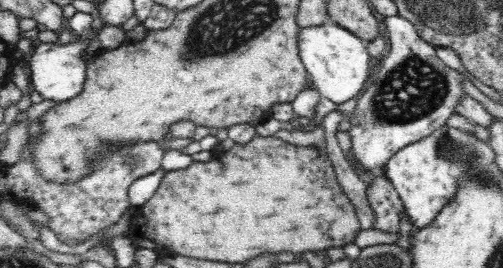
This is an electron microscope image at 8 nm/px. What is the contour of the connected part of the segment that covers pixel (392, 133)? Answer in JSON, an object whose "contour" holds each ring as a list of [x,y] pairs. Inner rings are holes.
{"contour":[[[399,16],[387,17],[385,18],[385,42],[388,43],[387,52],[384,53],[381,59],[381,66],[377,72],[372,77],[364,89],[364,92],[357,98],[357,109],[353,111],[350,115],[351,119],[349,122],[351,126],[349,128],[349,133],[351,134],[351,141],[353,144],[353,153],[357,157],[357,161],[361,163],[363,169],[371,169],[376,174],[380,174],[381,167],[386,165],[387,161],[397,153],[400,149],[403,149],[406,145],[424,140],[429,137],[433,132],[436,132],[439,128],[446,125],[448,119],[455,113],[457,113],[457,105],[463,101],[463,98],[469,96],[463,88],[463,83],[469,81],[469,79],[461,72],[451,67],[448,67],[441,59],[437,58],[436,49],[431,45],[428,45],[425,41],[421,40],[418,32],[414,29],[411,22],[407,22],[404,18]]]}

